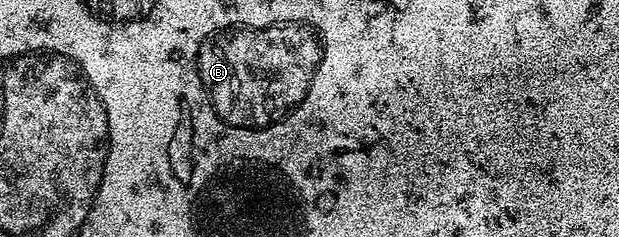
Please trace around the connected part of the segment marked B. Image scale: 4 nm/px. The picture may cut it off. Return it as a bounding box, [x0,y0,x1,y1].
[194,20,326,132]

